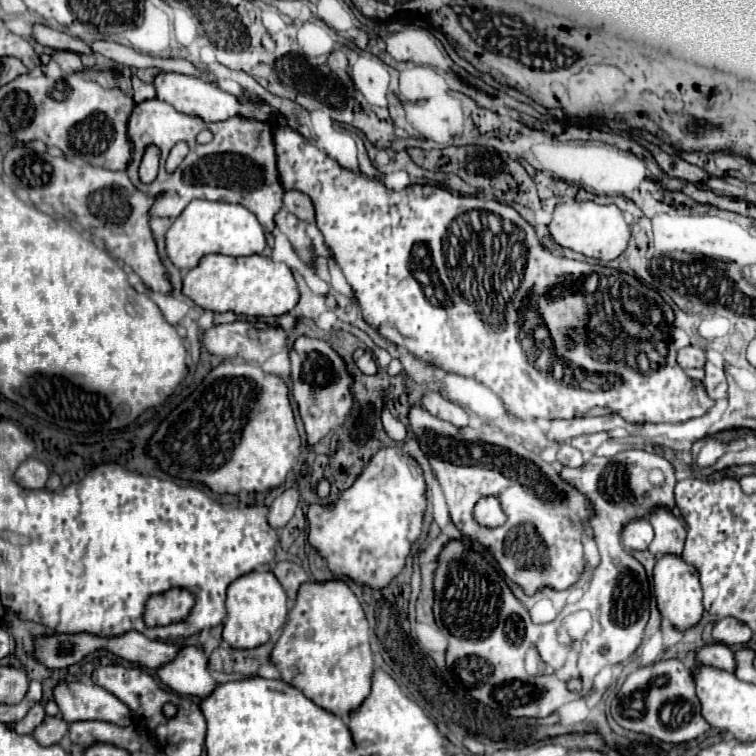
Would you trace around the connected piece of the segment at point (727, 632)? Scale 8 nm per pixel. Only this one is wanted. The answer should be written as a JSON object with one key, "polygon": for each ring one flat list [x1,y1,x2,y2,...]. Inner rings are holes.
{"polygon":[[726,617,726,619,720,619,714,625,712,637,718,643,724,643,724,645,730,645,730,647,732,645,746,645,752,639,752,629,746,627,744,623,740,623,738,619,734,619,734,617]]}

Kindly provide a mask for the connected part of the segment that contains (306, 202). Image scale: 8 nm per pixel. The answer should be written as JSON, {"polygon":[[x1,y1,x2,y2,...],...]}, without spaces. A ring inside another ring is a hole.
{"polygon":[[286,191,284,209,290,211,292,215,296,215,298,219,304,219,310,223,314,221,314,205,312,205,310,197,300,193,300,191]]}

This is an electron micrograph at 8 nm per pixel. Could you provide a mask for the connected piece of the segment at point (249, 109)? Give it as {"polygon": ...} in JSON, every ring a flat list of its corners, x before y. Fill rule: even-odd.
{"polygon":[[162,73,162,75,156,77,154,87,156,98,160,99,160,101,170,103,180,113,198,115,198,117,206,119,208,123,212,123,212,121,224,121,224,119,230,119,234,115,246,115,246,117,254,117,254,119,268,119,270,117,270,109,268,107,264,107,264,105,252,105,252,103,242,103,234,95,222,91,218,85,206,83,206,81,202,81,198,77,192,77,192,75]]}

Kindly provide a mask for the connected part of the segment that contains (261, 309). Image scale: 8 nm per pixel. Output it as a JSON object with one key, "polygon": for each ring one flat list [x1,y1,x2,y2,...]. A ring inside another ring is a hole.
{"polygon":[[204,255,200,263,182,277,182,293,198,307,224,313,234,311,246,317,278,317,292,311,298,303,298,287,286,263,276,263,264,255,228,257]]}

